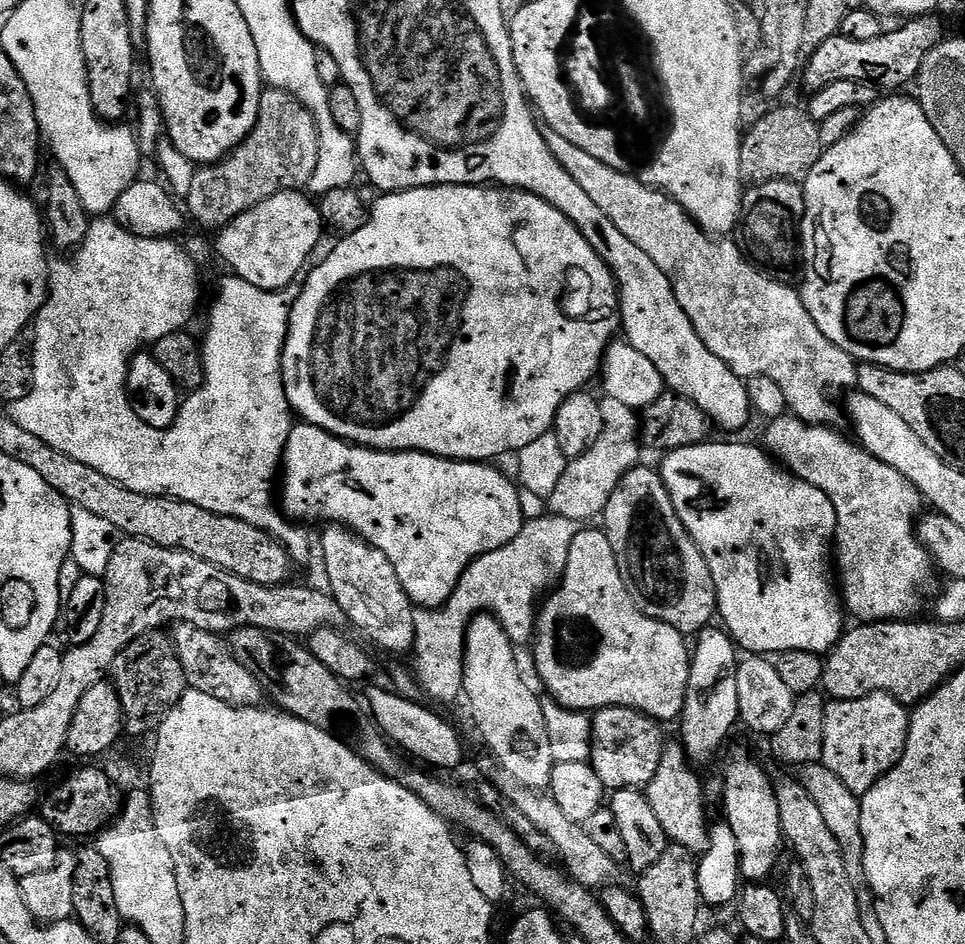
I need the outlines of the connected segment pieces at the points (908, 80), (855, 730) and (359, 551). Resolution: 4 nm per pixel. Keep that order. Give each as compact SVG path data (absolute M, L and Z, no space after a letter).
M931 14L913 17L905 21L902 28L892 32L885 31L876 39L871 39L870 42L858 42L839 34L831 36L829 40L822 42L822 46L818 50L807 57L806 63L803 65L802 80L804 76L804 84L808 87L807 91L809 93L817 92L830 86L830 82L866 82L882 92L896 92L903 89L900 87L906 84L911 85L921 70L921 64L925 60L926 54L946 38L946 26L939 16Z
M871 692L857 700L838 700L825 707L822 763L834 770L856 796L864 796L902 758L908 741L910 712L892 696Z
M329 523L325 528L328 529L320 536L320 552L324 555L324 572L328 575L326 588L336 599L338 606L342 606L348 624L356 627L360 632L365 632L378 647L385 648L388 652L411 653L416 643L417 609L406 594L402 582L398 582L394 562L390 562L390 558L386 558L386 554L382 554L382 550L361 540L351 528L333 523Z

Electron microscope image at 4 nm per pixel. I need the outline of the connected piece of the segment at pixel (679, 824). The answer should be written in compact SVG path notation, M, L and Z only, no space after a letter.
M669 743L662 754L662 762L658 762L658 770L654 778L650 778L646 795L650 806L654 806L654 814L658 814L658 822L662 822L662 830L666 830L672 844L680 844L689 848L694 854L703 854L708 850L708 833L710 819L708 808L704 805L704 784L695 772L693 761L679 743Z

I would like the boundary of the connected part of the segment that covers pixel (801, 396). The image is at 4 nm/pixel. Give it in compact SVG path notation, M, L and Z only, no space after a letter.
M545 131L543 135L545 146L566 174L586 192L594 206L598 206L598 210L602 210L602 214L606 214L606 218L610 218L610 222L614 222L614 226L618 226L618 230L622 230L622 234L626 234L626 238L630 238L630 242L634 242L634 246L638 246L638 250L642 250L642 254L646 254L650 262L654 262L654 266L658 266L658 270L672 283L678 306L682 306L698 338L702 338L706 350L710 350L714 358L722 358L722 362L726 362L726 366L735 376L761 376L778 382L778 386L782 386L782 394L786 394L788 412L804 423L839 425L842 408L832 401L832 392L843 393L857 387L858 364L850 354L846 354L846 350L834 346L834 342L830 342L830 338L826 338L826 334L818 330L814 318L810 318L806 310L804 299L795 287L787 288L783 279L765 276L741 252L735 239L720 239L699 228L696 221L688 217L686 209L666 193L659 192L656 188L644 187L626 174L616 172L614 168L586 154L584 150L578 150L558 134Z

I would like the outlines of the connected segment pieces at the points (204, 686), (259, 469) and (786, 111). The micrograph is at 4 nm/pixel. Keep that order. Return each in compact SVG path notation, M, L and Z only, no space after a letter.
M177 624L171 629L170 639L176 647L178 662L182 662L182 670L188 679L191 691L210 694L210 698L218 698L235 708L255 708L265 699L264 687L260 680L232 657L229 645L223 635L206 630L198 630L189 624Z
M96 218L89 223L88 233L86 238L81 242L80 247L76 249L71 259L60 258L56 265L51 265L50 271L46 276L46 299L43 304L40 305L40 311L36 313L34 317L34 323L31 325L30 333L32 332L32 348L30 344L30 355L32 358L32 388L28 392L27 396L21 398L21 400L11 401L10 404L10 415L14 422L18 426L22 426L22 430L27 430L29 434L34 434L38 438L42 438L42 442L46 442L46 446L50 446L54 450L62 450L62 454L70 454L70 458L78 458L78 462L82 462L86 466L90 466L90 470L98 470L98 474L106 474L106 478L110 478L115 484L121 484L126 486L126 490L134 490L138 494L146 494L147 496L172 496L176 500L182 502L190 502L194 506L202 506L202 510L210 510L214 514L222 514L223 516L229 516L230 518L238 518L242 522L250 522L250 526L258 526L264 532L271 534L279 544L286 549L288 555L292 557L293 561L300 562L308 556L308 532L307 527L301 526L299 523L293 522L279 507L276 508L272 505L272 479L277 479L278 469L281 467L284 458L284 447L288 445L288 439L292 433L292 425L294 423L294 413L292 407L288 405L288 399L284 393L284 375L280 373L280 359L284 356L284 343L288 337L288 319L292 313L292 307L295 304L295 291L293 289L280 289L278 291L266 291L262 290L258 286L250 286L250 282L240 279L239 276L232 274L229 275L229 280L224 280L220 284L220 297L216 300L216 305L212 308L212 321L208 324L208 333L202 336L202 355L204 358L204 387L195 389L191 393L192 396L189 400L185 399L180 405L179 412L175 422L166 429L158 430L152 429L144 422L140 421L135 416L134 410L131 408L131 402L128 398L128 392L125 388L125 376L128 373L128 363L131 357L139 353L141 350L147 349L149 346L158 343L162 338L166 338L166 334L174 334L175 332L183 332L189 327L188 323L192 320L192 315L196 312L196 303L200 300L200 280L196 277L197 265L191 260L191 258L184 252L183 247L177 241L172 238L146 238L145 236L135 236L133 232L125 230L121 224L116 223L115 219L112 218Z
M773 107L757 124L743 133L740 141L740 175L753 185L771 180L802 182L820 161L825 146L820 137L820 125L803 107Z

